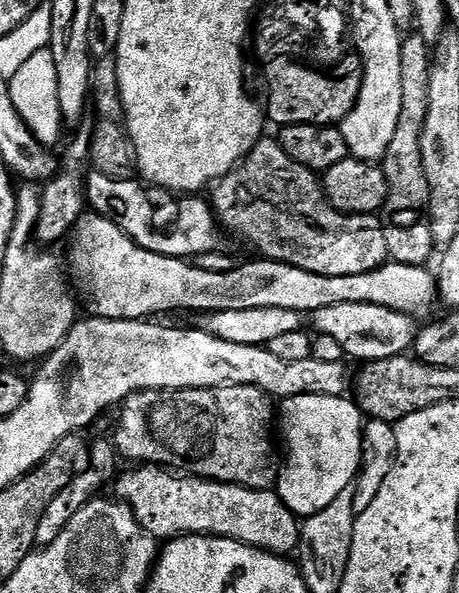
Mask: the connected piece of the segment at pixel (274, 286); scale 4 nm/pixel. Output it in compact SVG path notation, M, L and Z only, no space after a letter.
M91 211L78 219L70 234L72 246L68 249L66 269L71 284L79 300L89 310L91 316L111 321L143 321L155 318L155 313L176 313L185 309L188 313L221 313L222 311L250 311L256 307L282 307L282 311L294 311L301 315L315 315L326 307L338 307L338 303L366 303L374 307L386 307L390 311L405 313L408 317L419 319L432 304L438 301L438 281L419 265L397 265L385 263L374 271L362 275L314 275L302 271L302 267L287 265L284 261L255 259L240 265L237 269L199 269L199 264L182 257L167 257L154 251L138 247L130 240L120 226L110 223L110 219L99 217Z

